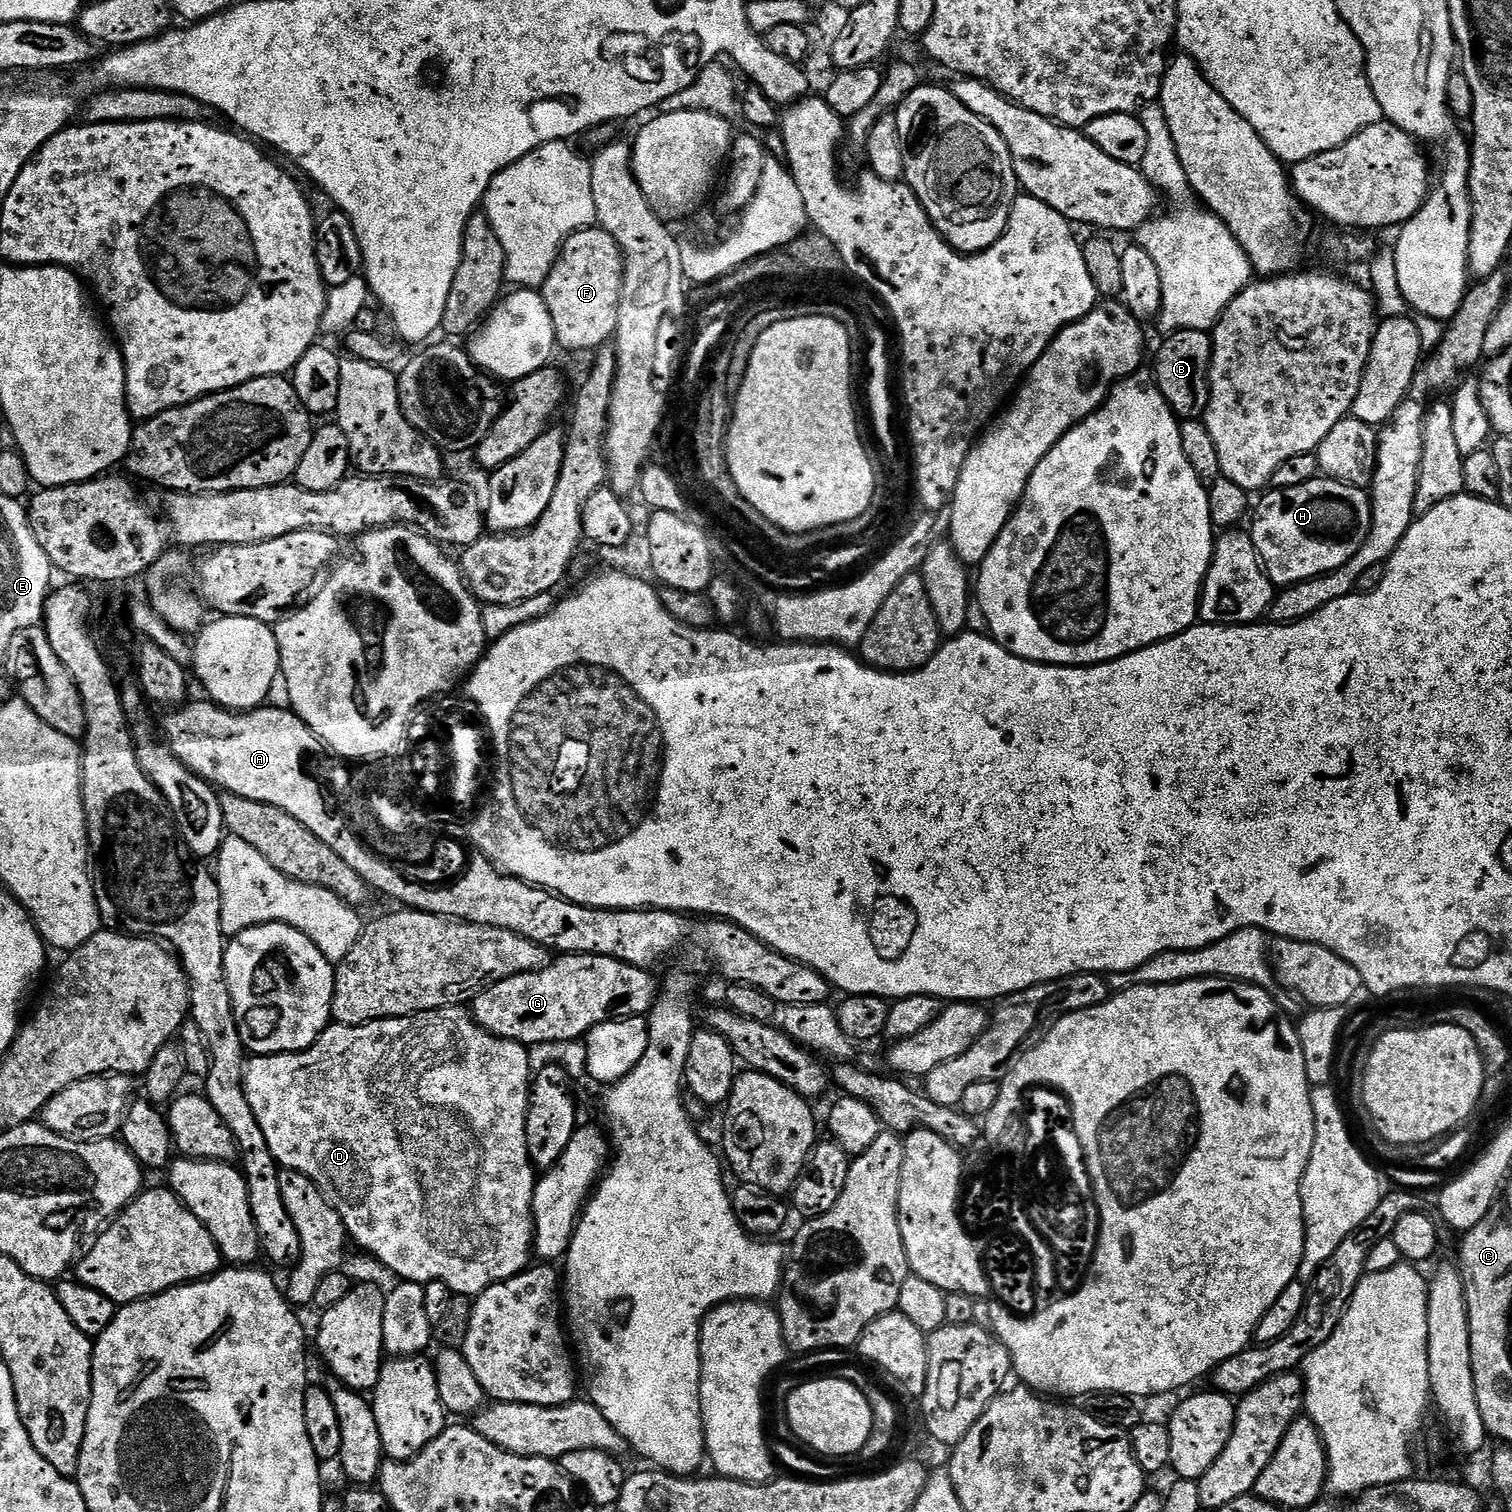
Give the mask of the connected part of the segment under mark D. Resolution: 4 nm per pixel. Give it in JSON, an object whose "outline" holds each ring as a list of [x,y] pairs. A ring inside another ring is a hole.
{"outline":[[[457,1006],[455,1008],[439,1008],[429,1012],[419,1012],[413,1016],[395,1016],[389,1020],[372,1020],[369,1024],[338,1024],[329,1023],[319,1038],[314,1041],[306,1050],[301,1052],[283,1052],[273,1056],[257,1056],[255,1054],[247,1057],[244,1066],[244,1093],[250,1102],[250,1110],[254,1110],[254,1118],[258,1118],[258,1126],[262,1126],[262,1134],[266,1134],[266,1146],[270,1146],[270,1154],[274,1154],[277,1164],[281,1169],[289,1168],[298,1174],[306,1174],[310,1182],[322,1190],[322,1194],[338,1210],[338,1214],[344,1223],[344,1230],[353,1241],[357,1240],[374,1259],[380,1264],[385,1264],[394,1275],[400,1276],[401,1281],[410,1284],[428,1284],[431,1280],[444,1282],[452,1294],[469,1296],[475,1298],[503,1280],[509,1280],[525,1271],[533,1259],[534,1249],[532,1247],[532,1203],[534,1202],[534,1190],[538,1179],[537,1169],[532,1167],[532,1159],[528,1153],[526,1142],[526,1114],[528,1113],[528,1094],[530,1085],[534,1079],[534,1067],[532,1060],[528,1057],[529,1049],[525,1045],[513,1040],[503,1040],[494,1034],[490,1034],[482,1026],[478,1026],[472,1019],[472,1013],[467,1007]]]}

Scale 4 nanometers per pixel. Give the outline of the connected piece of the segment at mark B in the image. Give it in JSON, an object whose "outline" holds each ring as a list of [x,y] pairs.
{"outline":[[[1182,330],[1173,332],[1156,356],[1154,379],[1180,420],[1198,420],[1208,405],[1208,370],[1212,367],[1212,338],[1208,332]]]}

